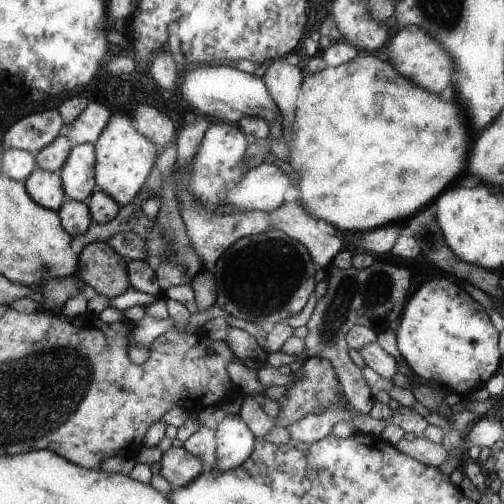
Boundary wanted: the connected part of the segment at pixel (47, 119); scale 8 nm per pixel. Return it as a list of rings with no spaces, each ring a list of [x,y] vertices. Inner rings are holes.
[[[56,109],[29,114],[6,130],[1,147],[22,149],[36,156],[63,133],[65,123],[60,111]]]

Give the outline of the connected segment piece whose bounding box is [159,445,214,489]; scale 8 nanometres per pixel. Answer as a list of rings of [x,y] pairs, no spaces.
[[[172,445],[162,453],[159,462],[159,473],[170,482],[174,489],[183,487],[196,476],[214,469],[210,465],[204,465],[199,458],[191,455],[183,446],[174,447]]]

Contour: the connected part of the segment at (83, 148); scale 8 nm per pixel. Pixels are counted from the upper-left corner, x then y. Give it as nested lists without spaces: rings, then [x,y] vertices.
[[[74,144],[59,173],[62,175],[66,194],[72,200],[88,202],[97,186],[94,144]]]

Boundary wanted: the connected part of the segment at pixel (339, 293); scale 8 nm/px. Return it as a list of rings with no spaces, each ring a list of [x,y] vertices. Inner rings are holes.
[[[377,258],[368,268],[362,270],[353,266],[349,269],[331,266],[327,269],[327,273],[329,282],[326,294],[317,301],[306,324],[308,332],[303,338],[304,350],[297,356],[286,354],[282,350],[268,353],[266,362],[267,365],[277,369],[284,364],[289,365],[296,361],[304,362],[312,356],[329,360],[333,369],[337,371],[348,407],[350,409],[355,408],[362,414],[369,414],[376,401],[373,397],[374,394],[371,393],[375,390],[368,387],[368,383],[362,375],[362,369],[350,359],[346,336],[348,331],[358,324],[373,327],[379,331],[389,330],[390,322],[401,318],[404,305],[411,294],[410,284],[412,284],[412,280],[410,276],[412,271],[409,267],[399,263],[392,264]]]

